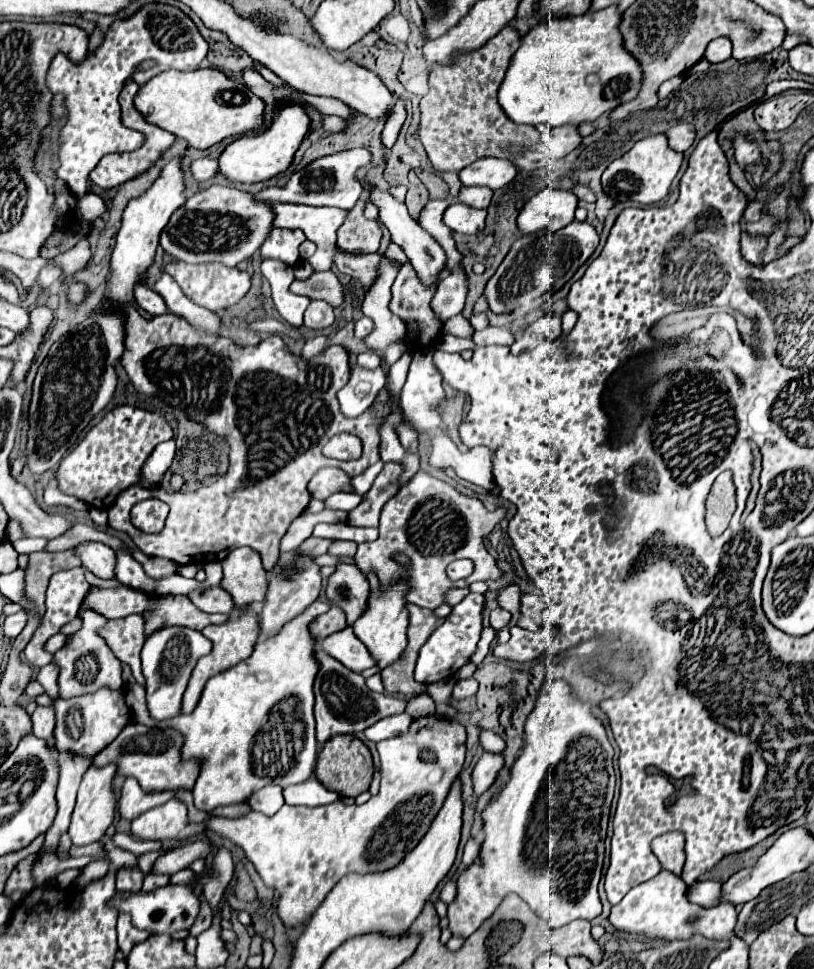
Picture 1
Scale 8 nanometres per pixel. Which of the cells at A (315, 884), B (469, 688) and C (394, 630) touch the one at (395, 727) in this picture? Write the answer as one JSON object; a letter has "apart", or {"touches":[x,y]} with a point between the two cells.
{"A":{"touches":[397,734]},"B":"apart","C":"apart"}

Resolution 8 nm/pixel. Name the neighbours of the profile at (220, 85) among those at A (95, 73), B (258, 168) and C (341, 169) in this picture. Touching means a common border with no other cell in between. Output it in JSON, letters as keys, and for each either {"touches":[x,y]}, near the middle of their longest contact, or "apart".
{"A":{"touches":[167,71]},"B":{"touches":[251,132]},"C":"apart"}

